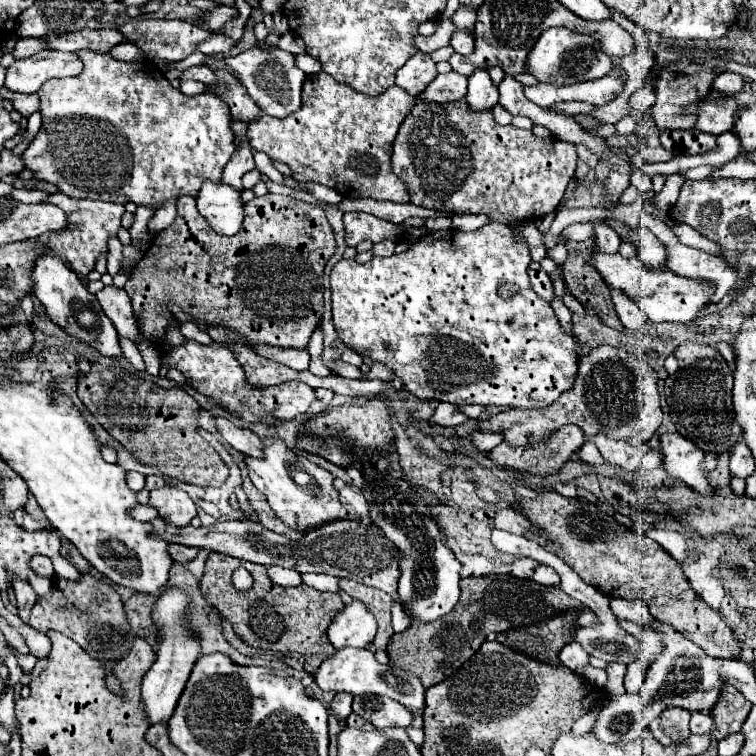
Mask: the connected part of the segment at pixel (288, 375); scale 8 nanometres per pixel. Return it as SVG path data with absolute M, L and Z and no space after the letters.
M232 345L232 351L236 353L236 359L240 361L242 369L246 371L246 381L252 387L272 387L280 385L286 381L302 381L314 389L318 387L328 387L334 393L358 397L360 395L360 381L350 381L350 385L344 385L344 379L340 375L330 375L330 377L316 377L308 369L306 371L294 371L286 365L278 365L272 359L264 359L256 355L252 349L244 345Z

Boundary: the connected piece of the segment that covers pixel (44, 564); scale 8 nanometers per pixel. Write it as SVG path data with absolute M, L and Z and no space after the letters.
M34 555L30 559L30 569L34 569L36 573L40 573L42 577L54 577L54 567L52 567L52 561L47 556Z

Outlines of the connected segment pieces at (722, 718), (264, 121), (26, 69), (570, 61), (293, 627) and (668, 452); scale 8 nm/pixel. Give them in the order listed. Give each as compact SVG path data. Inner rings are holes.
M724 683L722 691L720 691L720 699L716 701L714 711L712 711L712 717L714 717L720 737L740 731L750 709L752 709L752 703L738 689Z
M320 71L316 75L306 77L306 85L302 87L300 111L284 119L262 115L256 121L250 121L248 139L252 149L264 151L270 159L278 159L286 163L296 181L320 183L338 191L342 197L350 197L350 199L370 197L370 199L384 199L384 201L396 201L396 203L410 203L410 195L404 183L390 169L390 155L392 155L392 143L396 139L396 133L402 121L406 119L406 115L410 113L412 105L416 105L416 99L408 95L402 87L394 85L378 97L368 97L350 89L344 83L334 81L328 73Z
M40 51L28 59L14 61L6 69L4 85L16 93L36 93L48 79L60 79L78 75L82 61L76 53L62 51Z
M552 27L540 35L526 59L526 73L534 75L540 83L570 85L588 79L600 79L612 69L612 59L600 51L600 43L588 35L576 35L564 27Z
M210 553L210 557L206 559L200 589L206 601L218 611L218 615L222 615L234 627L234 633L250 647L276 653L296 651L306 659L308 675L314 675L320 663L334 655L334 647L330 645L326 631L330 627L330 621L334 621L334 613L338 613L338 609L342 609L344 605L340 593L316 591L304 583L294 589L286 589L280 585L274 587L264 565L240 561L222 553ZM236 567L246 567L252 573L254 587L250 591L234 589L232 573Z
M666 433L660 435L660 443L660 451L664 455L662 465L672 479L686 483L700 495L714 493L714 487L708 483L702 471L704 453L692 441L680 437L678 433Z

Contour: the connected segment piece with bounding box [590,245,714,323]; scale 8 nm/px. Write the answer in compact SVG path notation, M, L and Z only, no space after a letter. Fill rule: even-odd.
M596 245L592 251L594 253L590 257L590 265L598 269L598 273L608 283L608 287L618 289L626 297L630 297L642 309L642 313L646 313L646 317L652 323L692 321L702 307L708 307L708 299L714 293L714 287L710 283L696 281L696 279L684 279L684 277L674 275L672 271L662 271L662 273L652 271L644 263L626 263L626 259L620 253L614 253L614 255L598 253Z

